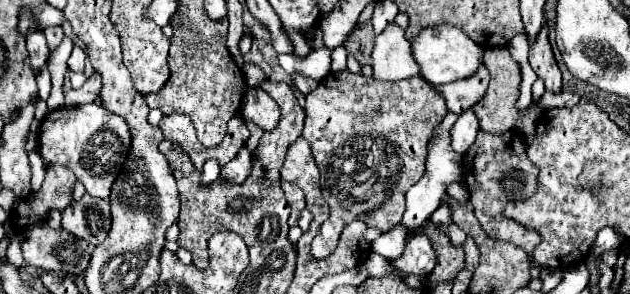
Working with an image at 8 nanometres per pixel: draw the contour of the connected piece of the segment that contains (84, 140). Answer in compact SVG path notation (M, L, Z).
M89 103L89 105L79 105L79 107L61 107L51 111L39 131L39 153L49 161L49 153L51 159L55 163L55 153L59 165L69 167L77 179L85 185L87 193L91 197L99 197L99 199L109 199L109 191L113 181L117 179L117 175L121 173L121 167L125 165L125 157L129 157L129 147L131 147L133 139L129 135L129 123L125 123L125 119L121 119L119 115L113 115L111 111L105 111L105 107L101 107L99 103Z

